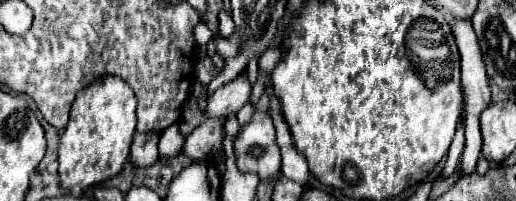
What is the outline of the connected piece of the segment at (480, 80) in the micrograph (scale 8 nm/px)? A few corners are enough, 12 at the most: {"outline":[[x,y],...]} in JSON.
{"outline":[[454,18],[462,56],[466,148],[462,170],[480,156],[478,118],[490,104],[488,76],[472,22]]}

